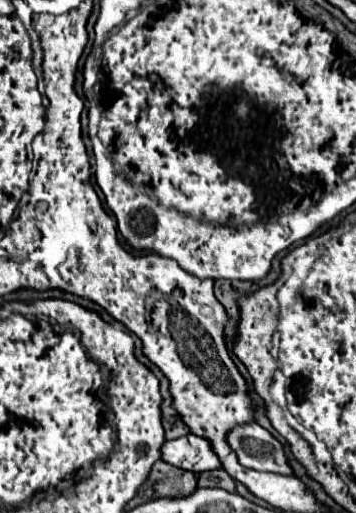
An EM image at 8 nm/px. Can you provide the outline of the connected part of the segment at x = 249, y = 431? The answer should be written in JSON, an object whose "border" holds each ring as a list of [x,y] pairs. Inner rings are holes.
{"border":[[[258,424],[234,426],[228,432],[226,442],[236,452],[238,462],[246,468],[260,470],[260,472],[292,474],[282,444]]]}

